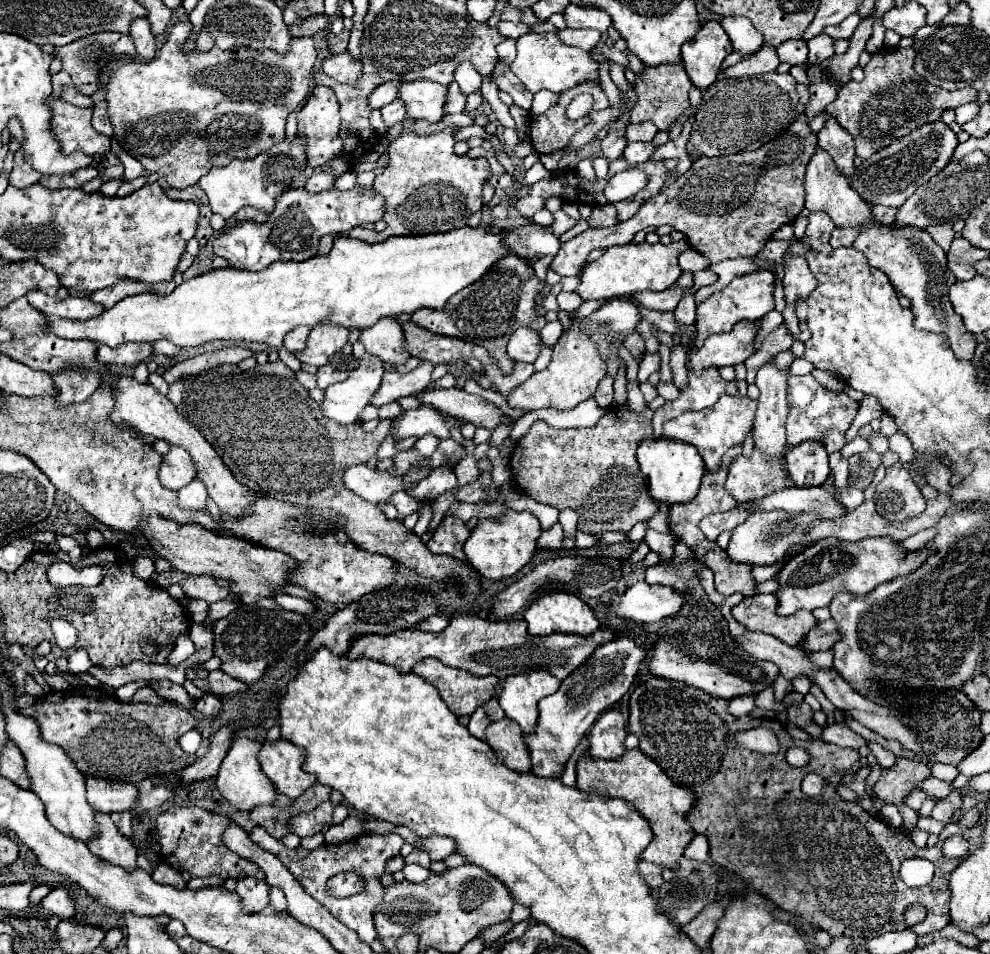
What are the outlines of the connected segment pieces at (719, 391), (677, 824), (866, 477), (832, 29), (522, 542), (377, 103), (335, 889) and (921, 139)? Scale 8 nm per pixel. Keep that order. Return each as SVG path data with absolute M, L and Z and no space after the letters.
M704 368L702 374L694 374L690 370L688 374L688 384L684 390L680 390L680 396L676 400L664 402L654 412L654 436L662 436L662 426L666 420L674 418L676 414L682 414L684 410L704 410L710 408L722 394L738 394L736 380L726 382L720 374L718 368Z
M626 750L622 758L618 760L592 760L588 754L578 762L576 766L576 784L582 792L596 794L596 796L610 796L610 798L622 798L634 808L644 814L644 818L650 822L654 830L654 838L650 846L642 852L642 860L654 862L664 868L676 868L678 860L682 858L686 846L694 838L692 826L686 822L688 812L696 804L696 796L690 788L676 786L664 770L648 758L642 750Z
M870 450L866 454L860 454L860 456L850 456L848 458L848 464L850 464L848 484L852 488L866 490L866 486L874 480L874 472L882 464L880 460L882 460L882 454L874 452L874 450Z
M852 14L852 16L848 16L844 22L840 22L836 26L826 26L822 34L828 34L834 40L838 40L838 38L846 38L848 40L854 34L858 22L860 22L860 16L858 14Z
M508 510L496 518L480 518L476 528L472 530L470 538L464 544L464 554L468 564L480 574L490 580L500 580L514 576L524 564L530 562L536 550L536 540L542 528L534 514L530 512L514 512Z
M384 82L384 84L380 84L368 96L368 106L370 108L382 108L382 106L390 104L392 100L396 100L396 86L400 86L400 82Z
M340 872L328 880L326 888L336 898L348 898L364 890L364 878L360 878L360 874L356 872Z
M930 122L926 126L918 126L910 134L894 140L884 150L872 154L872 158L864 160L854 174L850 176L850 186L860 194L862 200L882 206L902 206L906 198L916 192L918 186L928 182L928 178L936 176L952 158L958 146L956 134L942 122Z

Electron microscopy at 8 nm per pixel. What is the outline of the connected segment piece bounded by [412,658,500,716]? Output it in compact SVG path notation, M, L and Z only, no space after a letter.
M426 658L418 662L412 672L436 686L446 706L456 714L474 714L478 706L494 698L498 678L496 676L476 676L460 668L444 666L436 658Z

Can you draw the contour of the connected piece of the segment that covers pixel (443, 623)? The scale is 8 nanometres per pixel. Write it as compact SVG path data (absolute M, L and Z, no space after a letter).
M428 616L416 624L416 628L428 630L428 632L442 632L446 626L448 626L448 618L444 616Z

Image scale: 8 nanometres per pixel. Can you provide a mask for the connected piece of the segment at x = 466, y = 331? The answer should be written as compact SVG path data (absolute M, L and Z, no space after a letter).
M504 256L500 258L480 280L476 280L466 290L460 290L460 294L454 294L446 308L432 310L432 308L420 308L412 314L412 320L420 326L426 326L426 330L432 330L436 334L444 336L456 336L460 340L468 340L474 344L480 344L490 352L492 358L498 360L498 368L502 374L510 374L514 370L514 360L506 354L508 338L518 328L532 328L542 330L546 326L546 318L538 316L536 306L536 294L544 288L544 284L536 278L534 268L528 260L518 256Z

